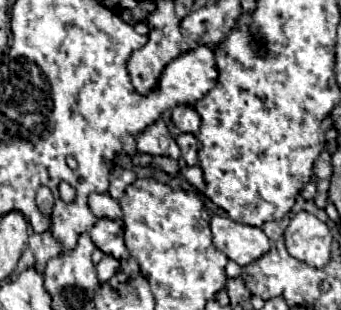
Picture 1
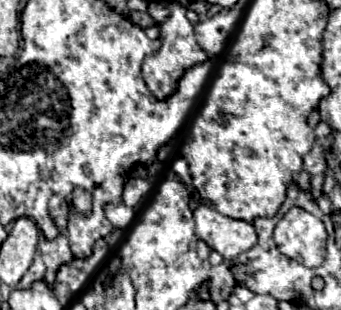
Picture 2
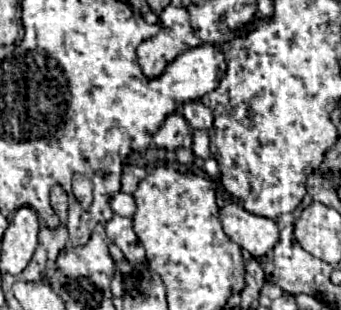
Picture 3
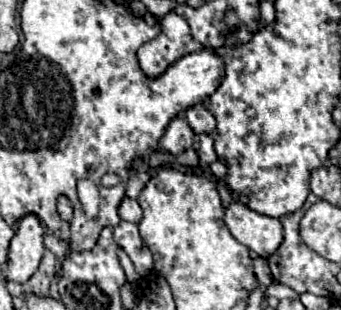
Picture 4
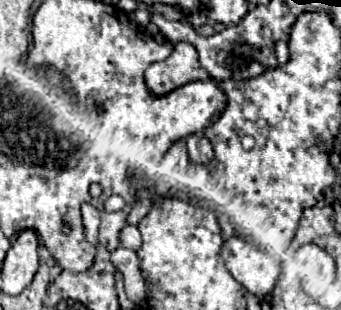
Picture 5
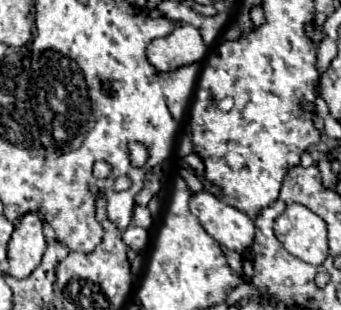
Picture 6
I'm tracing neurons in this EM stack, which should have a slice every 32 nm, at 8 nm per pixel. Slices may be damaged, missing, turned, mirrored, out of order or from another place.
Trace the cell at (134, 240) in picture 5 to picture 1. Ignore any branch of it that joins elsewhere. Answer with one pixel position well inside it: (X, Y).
(104, 206)

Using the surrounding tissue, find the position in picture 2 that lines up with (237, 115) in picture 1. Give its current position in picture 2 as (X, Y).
(218, 106)

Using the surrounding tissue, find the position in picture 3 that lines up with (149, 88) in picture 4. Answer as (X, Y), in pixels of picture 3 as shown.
(147, 84)

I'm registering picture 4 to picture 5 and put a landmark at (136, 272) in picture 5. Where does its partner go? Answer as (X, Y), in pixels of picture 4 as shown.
(140, 246)

